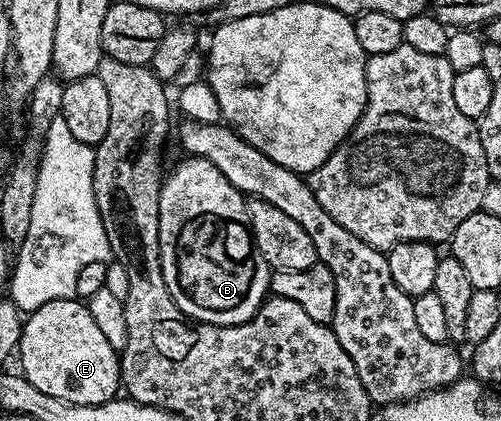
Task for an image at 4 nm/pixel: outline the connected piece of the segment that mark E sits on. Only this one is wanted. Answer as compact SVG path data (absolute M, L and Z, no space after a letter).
M77 298L57 300L40 306L40 310L29 313L22 325L22 337L18 339L17 359L22 359L21 375L26 377L36 390L44 390L44 394L52 394L52 398L60 398L73 404L107 404L120 392L120 356L104 338L103 331L96 326L87 305Z

